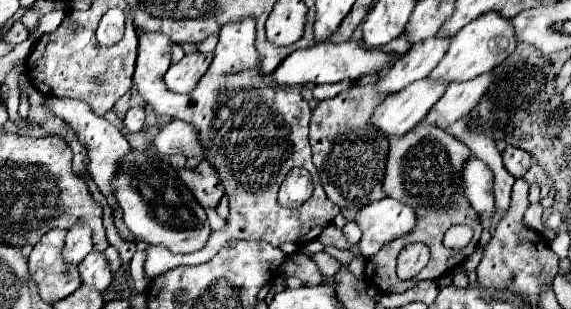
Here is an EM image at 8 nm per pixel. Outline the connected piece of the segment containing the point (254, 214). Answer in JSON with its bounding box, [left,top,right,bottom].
[133,17,341,279]

